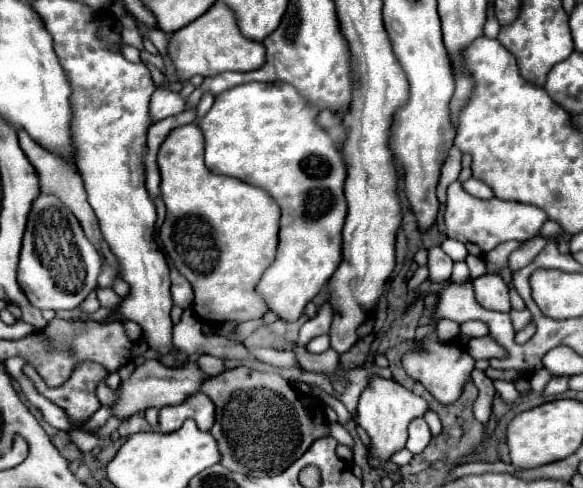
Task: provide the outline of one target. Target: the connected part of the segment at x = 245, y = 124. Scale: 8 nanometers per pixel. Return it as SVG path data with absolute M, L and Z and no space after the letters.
M245 83L219 95L211 111L197 121L205 133L207 167L213 173L237 177L265 189L281 207L277 257L261 277L257 291L263 295L269 311L277 313L285 321L299 319L303 315L305 305L325 287L341 263L341 229L347 215L343 181L347 171L335 141L317 125L317 113L317 107L301 97L289 83Z

